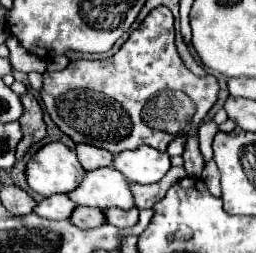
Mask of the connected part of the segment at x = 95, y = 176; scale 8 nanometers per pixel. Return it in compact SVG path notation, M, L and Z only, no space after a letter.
M103 167L99 171L87 171L83 183L69 193L71 199L79 205L87 207L119 207L119 209L133 209L133 193L129 189L129 181L113 167Z

